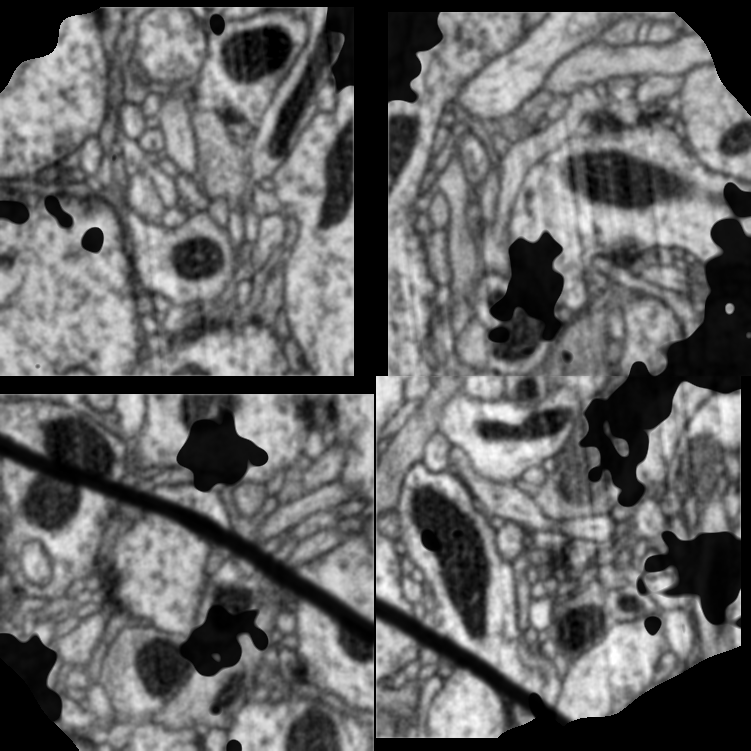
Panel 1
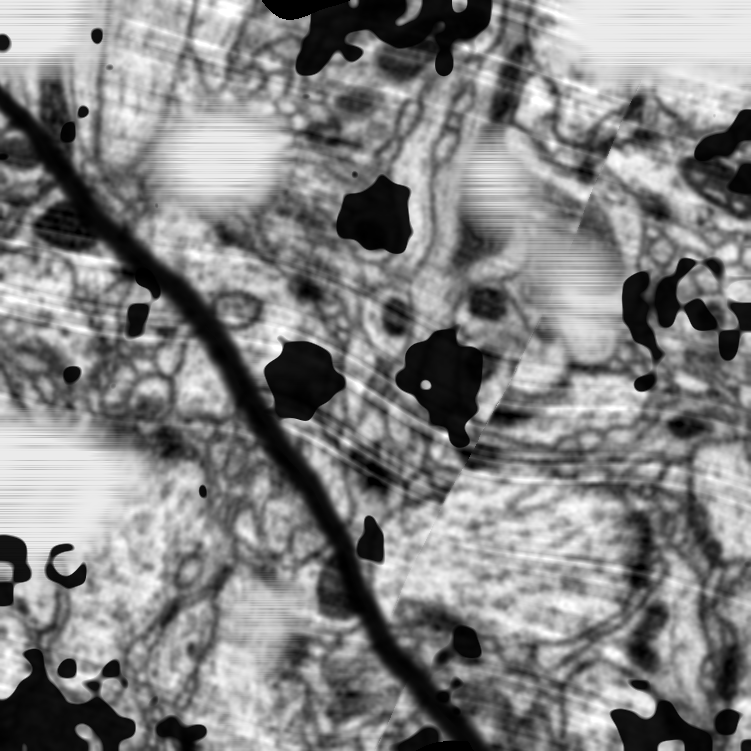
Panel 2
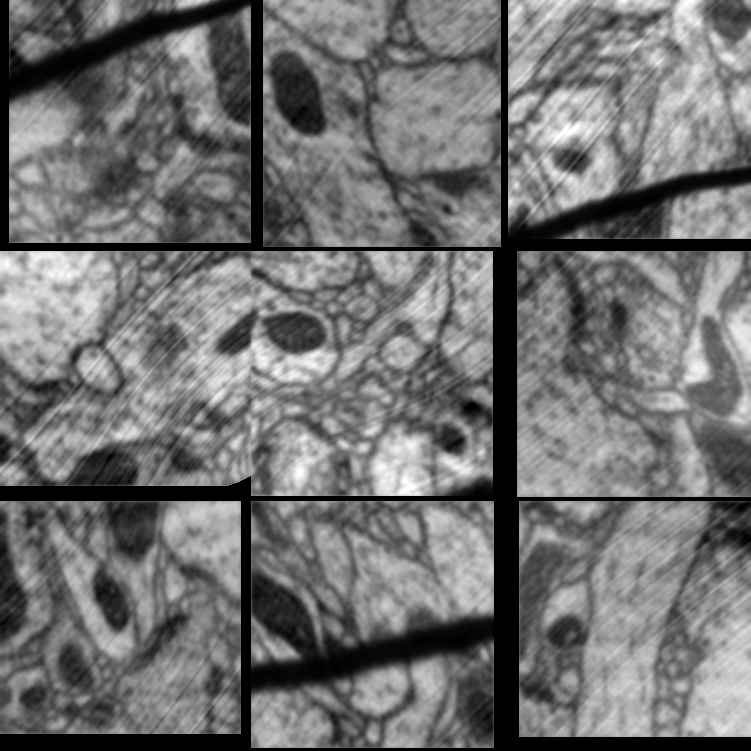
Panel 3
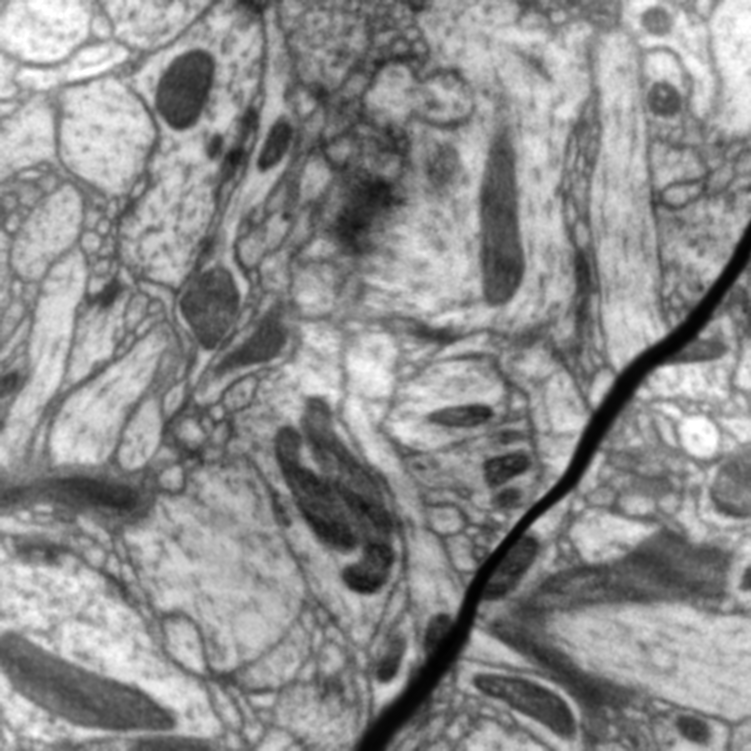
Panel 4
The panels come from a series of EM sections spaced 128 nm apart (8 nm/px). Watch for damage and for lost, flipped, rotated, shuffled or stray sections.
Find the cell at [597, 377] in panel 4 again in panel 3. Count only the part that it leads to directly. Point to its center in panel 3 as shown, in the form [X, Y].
[397, 351]

